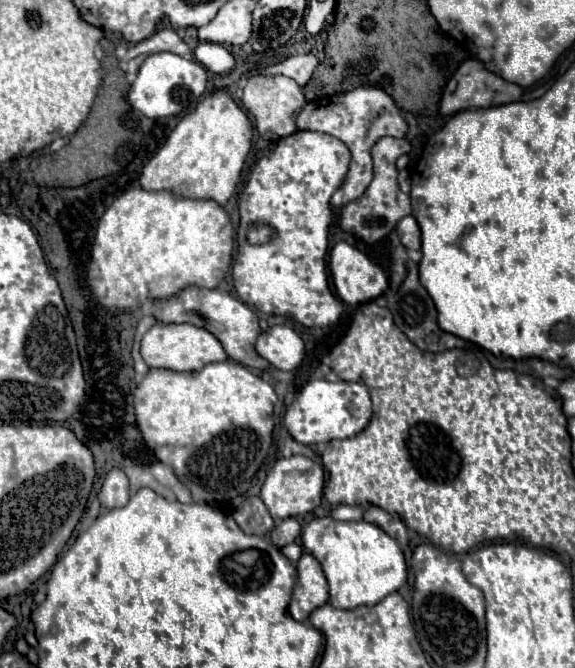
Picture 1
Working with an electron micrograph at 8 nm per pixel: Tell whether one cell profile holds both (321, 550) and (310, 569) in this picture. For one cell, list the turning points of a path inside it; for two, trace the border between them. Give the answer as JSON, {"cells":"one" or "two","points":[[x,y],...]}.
{"cells":"two","points":[[305,551],[308,551],[318,560],[324,571],[324,576],[329,586],[329,600],[327,603]]}

